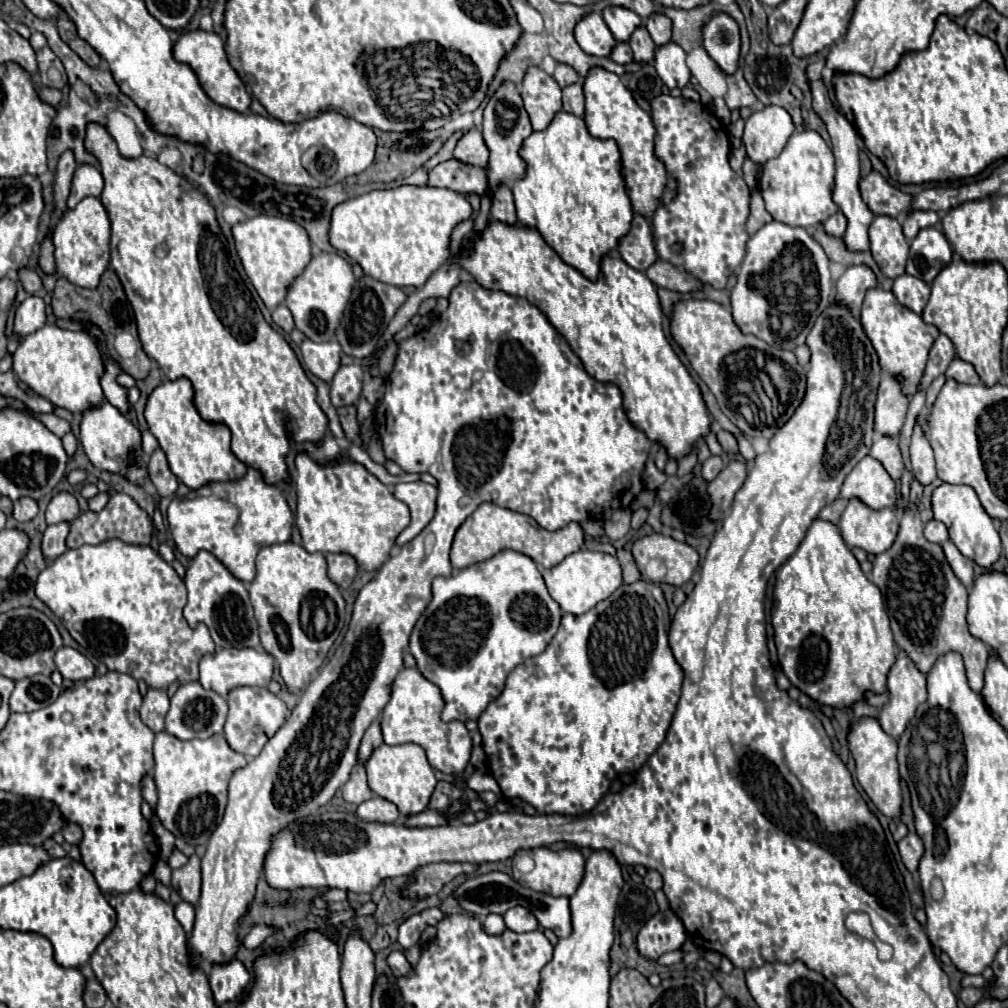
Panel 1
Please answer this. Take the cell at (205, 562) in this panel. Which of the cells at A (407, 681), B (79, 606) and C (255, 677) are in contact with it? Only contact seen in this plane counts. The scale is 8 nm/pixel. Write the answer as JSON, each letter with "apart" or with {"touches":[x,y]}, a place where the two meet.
{"A":"apart","B":{"touches":[200,622]},"C":{"touches":[238,648]}}

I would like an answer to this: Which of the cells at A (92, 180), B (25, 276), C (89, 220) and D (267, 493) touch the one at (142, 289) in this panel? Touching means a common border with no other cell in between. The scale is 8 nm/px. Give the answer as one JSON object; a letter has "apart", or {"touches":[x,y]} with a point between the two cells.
{"A":{"touches":[102,182]},"B":"apart","C":{"touches":[110,229]},"D":{"touches":[262,476]}}

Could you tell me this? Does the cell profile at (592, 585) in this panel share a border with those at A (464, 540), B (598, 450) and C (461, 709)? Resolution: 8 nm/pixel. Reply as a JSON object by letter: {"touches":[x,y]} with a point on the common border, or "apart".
{"A":{"touches":[563,559]},"B":"apart","C":{"touches":[548,591]}}

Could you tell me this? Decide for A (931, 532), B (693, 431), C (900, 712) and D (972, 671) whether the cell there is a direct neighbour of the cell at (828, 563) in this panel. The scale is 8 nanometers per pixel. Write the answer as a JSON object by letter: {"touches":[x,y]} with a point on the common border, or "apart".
{"A":"apart","B":"apart","C":{"touches":[889,671]},"D":{"touches":[886,613]}}

